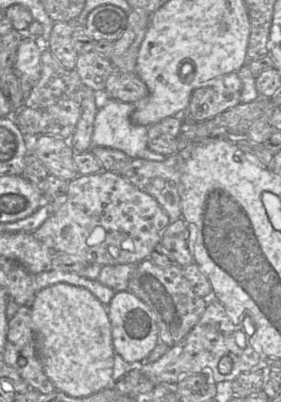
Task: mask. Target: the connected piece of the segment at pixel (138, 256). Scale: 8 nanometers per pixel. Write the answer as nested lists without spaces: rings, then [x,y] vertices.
[[[102,170],[89,175],[79,175],[68,181],[66,201],[31,234],[53,252],[80,256],[88,264],[137,264],[150,257],[170,222],[166,212],[153,197],[137,189],[120,174]]]

